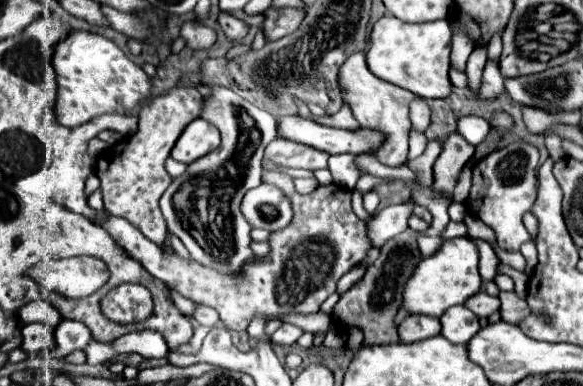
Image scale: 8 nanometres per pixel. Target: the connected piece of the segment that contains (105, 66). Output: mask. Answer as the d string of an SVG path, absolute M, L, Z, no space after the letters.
M69 31L57 45L53 42L42 44L42 55L47 56L47 65L53 65L57 75L55 115L61 125L77 127L105 113L125 115L151 95L151 77L111 39L89 31Z

